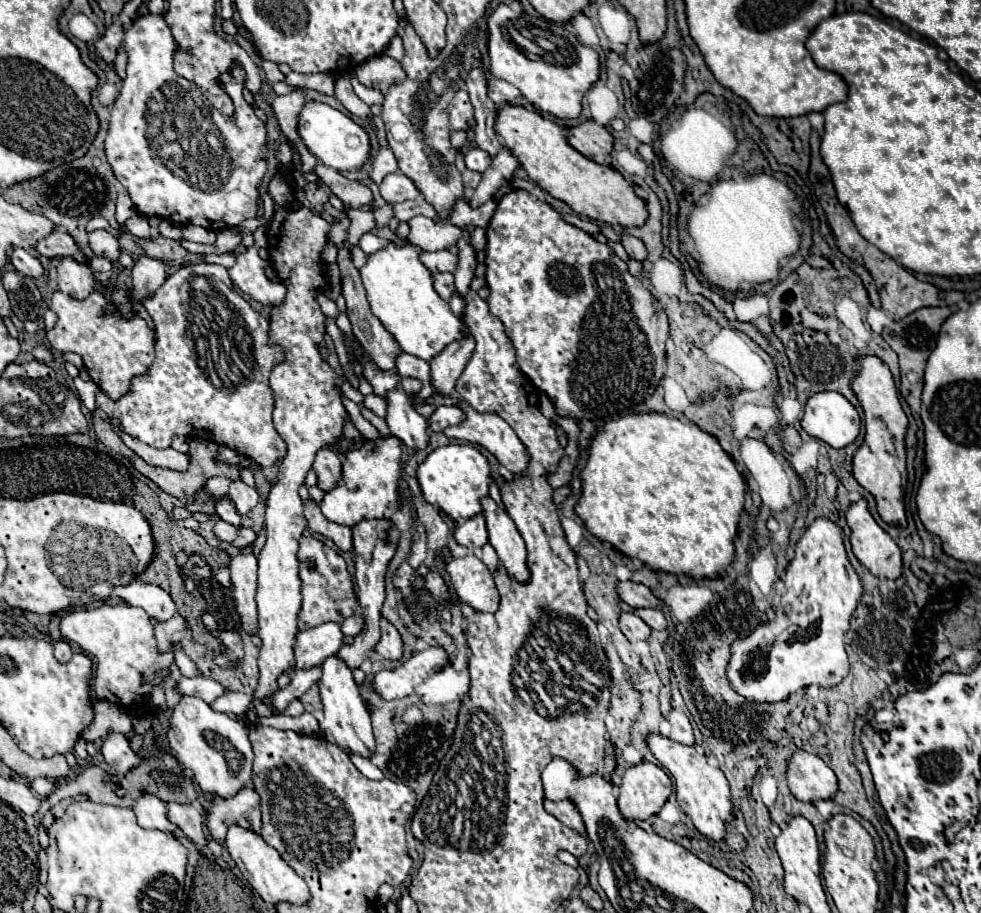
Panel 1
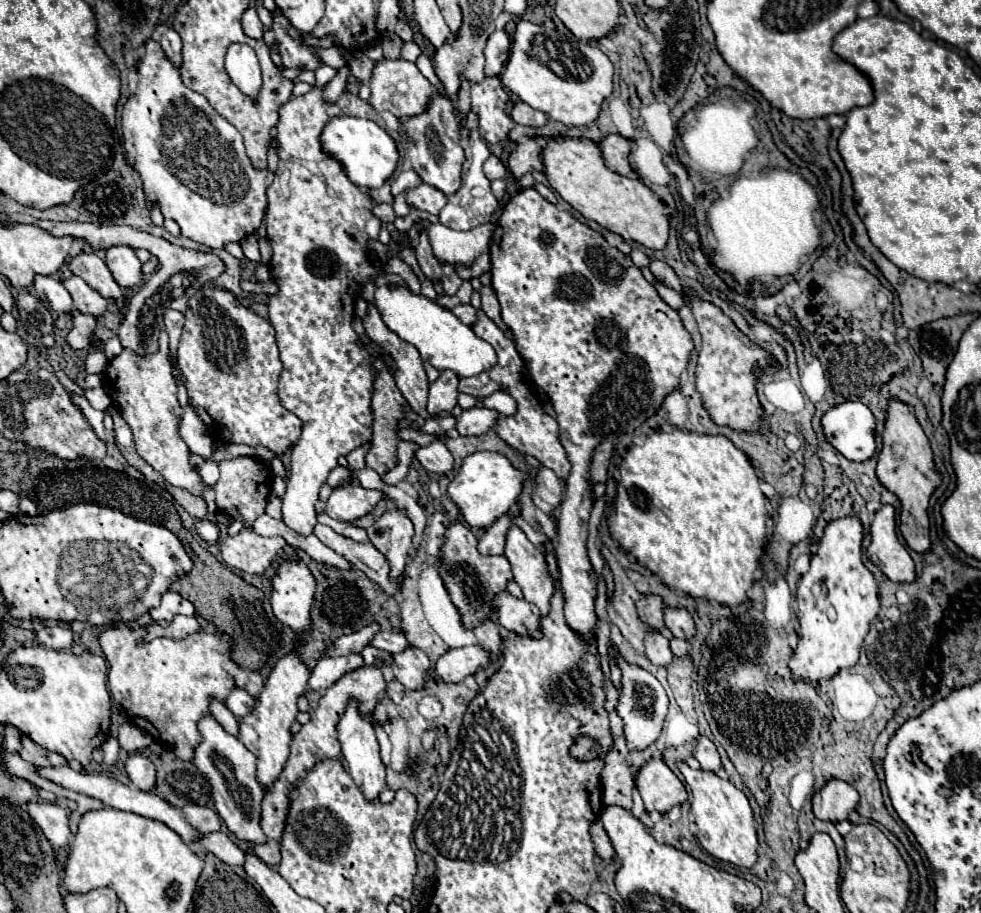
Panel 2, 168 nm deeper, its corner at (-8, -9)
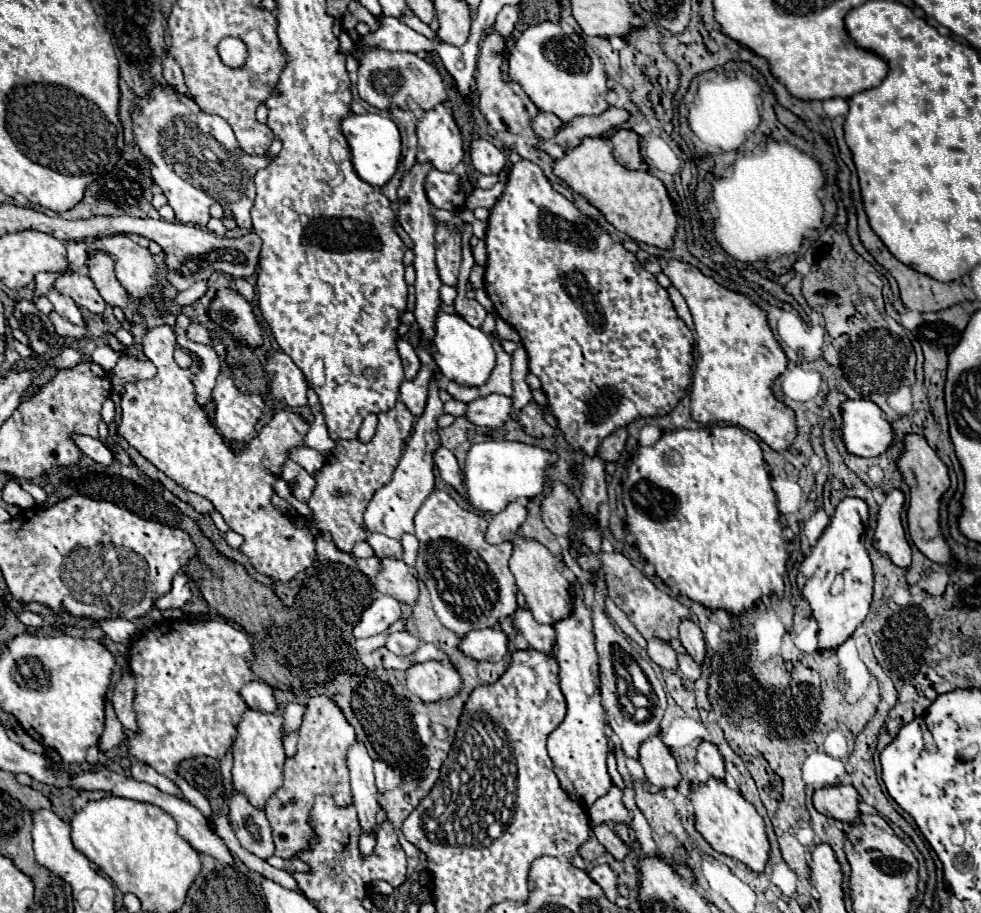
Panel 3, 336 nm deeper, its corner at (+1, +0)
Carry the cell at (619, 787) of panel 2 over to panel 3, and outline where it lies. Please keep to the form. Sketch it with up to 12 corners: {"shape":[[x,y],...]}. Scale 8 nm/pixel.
{"shape":[[622,789],[608,793],[588,807],[590,823],[630,823]]}

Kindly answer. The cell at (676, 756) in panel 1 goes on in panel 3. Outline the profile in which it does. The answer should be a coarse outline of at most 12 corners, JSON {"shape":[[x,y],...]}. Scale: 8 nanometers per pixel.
{"shape":[[692,783],[694,827],[712,849],[764,871],[764,821],[740,791]]}

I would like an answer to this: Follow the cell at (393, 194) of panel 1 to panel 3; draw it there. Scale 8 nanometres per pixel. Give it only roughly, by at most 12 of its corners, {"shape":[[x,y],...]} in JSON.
{"shape":[[430,169],[424,189],[438,209],[458,211],[456,173]]}

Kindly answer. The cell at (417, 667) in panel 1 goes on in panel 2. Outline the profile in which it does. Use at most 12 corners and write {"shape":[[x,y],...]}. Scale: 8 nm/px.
{"shape":[[483,646],[443,654],[433,668],[437,680],[461,682],[489,664]]}

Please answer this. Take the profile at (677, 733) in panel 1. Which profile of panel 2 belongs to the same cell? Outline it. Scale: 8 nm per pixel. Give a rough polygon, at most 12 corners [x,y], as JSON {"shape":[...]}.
{"shape":[[705,736],[699,738],[695,758],[703,770],[723,768],[717,746]]}

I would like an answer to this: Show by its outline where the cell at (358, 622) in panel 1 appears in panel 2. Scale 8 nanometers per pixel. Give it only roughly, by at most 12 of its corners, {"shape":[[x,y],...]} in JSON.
{"shape":[[379,632],[371,646],[389,654],[409,648],[405,634]]}

